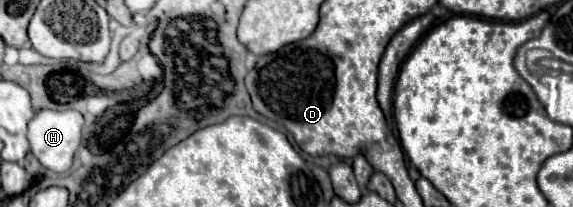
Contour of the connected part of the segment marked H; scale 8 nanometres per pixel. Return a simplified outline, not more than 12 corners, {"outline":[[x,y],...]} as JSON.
{"outline":[[39,110],[29,120],[33,156],[67,172],[81,144],[77,110]]}

